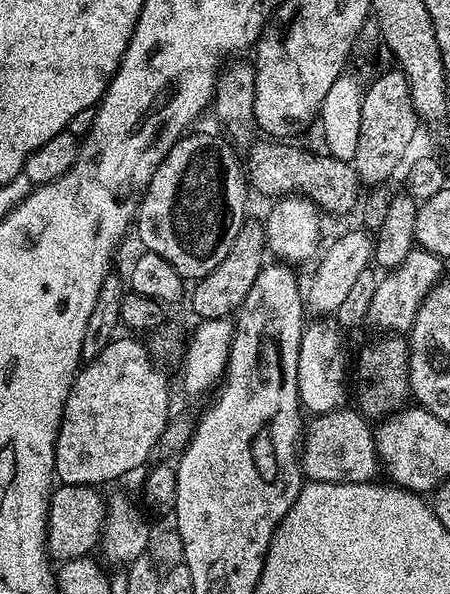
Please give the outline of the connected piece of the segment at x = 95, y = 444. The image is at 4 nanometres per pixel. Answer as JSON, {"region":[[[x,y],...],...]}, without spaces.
{"region":[[[116,337],[93,361],[86,363],[75,376],[69,396],[65,400],[63,419],[55,441],[55,477],[64,486],[102,487],[102,482],[115,482],[131,474],[160,443],[163,429],[169,421],[167,409],[171,394],[167,391],[167,378],[151,367],[138,337]]]}

